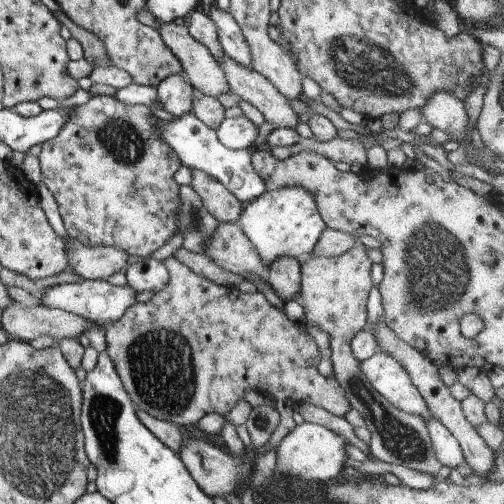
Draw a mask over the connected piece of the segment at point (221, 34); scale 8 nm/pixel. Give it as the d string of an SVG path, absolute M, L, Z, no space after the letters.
M215 5L206 10L209 18L213 20L215 28L217 28L217 37L219 45L227 58L235 60L237 64L251 69L251 54L249 46L243 38L243 34L235 20L228 14L219 10Z

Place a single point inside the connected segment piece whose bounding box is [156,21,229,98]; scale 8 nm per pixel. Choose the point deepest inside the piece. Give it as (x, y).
(204, 75)

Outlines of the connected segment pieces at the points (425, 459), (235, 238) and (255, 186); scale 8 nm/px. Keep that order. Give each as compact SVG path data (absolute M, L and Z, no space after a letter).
M359 242L340 256L304 257L300 261L299 296L305 321L329 336L332 374L343 388L347 403L363 418L363 427L370 434L367 444L369 456L391 466L405 466L424 474L437 475L442 465L433 454L424 421L415 414L391 406L380 396L359 370L359 362L352 356L349 348L351 338L365 328L366 301L372 288L371 264L365 248Z
M219 223L202 254L221 270L240 275L252 273L263 281L268 278L268 265L261 262L257 250L237 223Z
M190 111L173 121L163 122L159 126L161 140L175 152L180 164L188 169L205 172L219 182L227 192L241 204L249 203L253 198L266 191L263 180L257 176L251 164L251 151L247 149L230 150L222 146L216 138L215 131L207 128Z

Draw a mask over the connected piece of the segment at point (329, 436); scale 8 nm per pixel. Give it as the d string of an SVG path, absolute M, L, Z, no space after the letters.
M303 422L291 428L278 444L275 452L275 470L281 472L281 475L303 480L303 482L327 484L335 480L335 476L343 470L343 464L347 459L345 446L349 446L349 442L345 442L341 436L333 434L325 426Z

